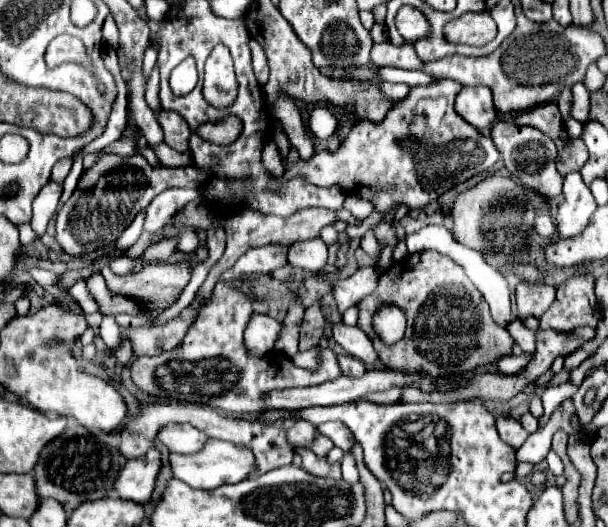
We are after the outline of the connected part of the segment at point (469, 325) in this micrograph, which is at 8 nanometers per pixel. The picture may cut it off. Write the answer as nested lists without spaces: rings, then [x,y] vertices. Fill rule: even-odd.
[[[421,251],[415,255],[407,255],[403,261],[395,263],[393,267],[389,267],[383,277],[379,277],[379,285],[377,289],[365,297],[359,305],[359,321],[357,325],[369,333],[373,331],[373,345],[379,349],[379,359],[383,361],[385,367],[397,367],[397,369],[423,369],[431,375],[461,375],[467,371],[473,371],[477,367],[485,367],[487,363],[497,361],[499,357],[511,355],[513,347],[497,347],[493,345],[493,319],[487,313],[487,305],[485,299],[481,297],[479,289],[467,279],[465,271],[461,269],[461,265],[457,265],[453,259],[449,259],[447,255],[441,255],[439,251]],[[385,305],[395,305],[401,311],[405,311],[407,317],[407,329],[401,341],[397,341],[391,347],[383,347],[381,339],[375,335],[373,331],[373,315],[385,307]]]

